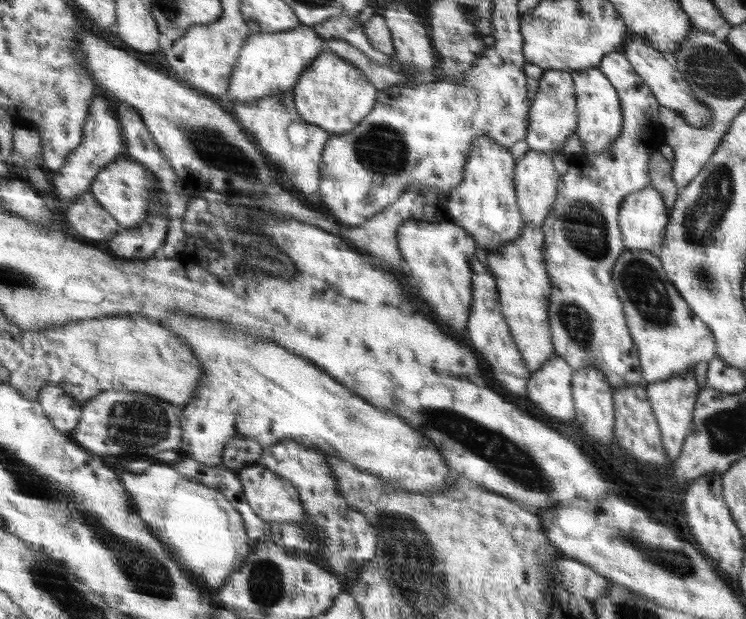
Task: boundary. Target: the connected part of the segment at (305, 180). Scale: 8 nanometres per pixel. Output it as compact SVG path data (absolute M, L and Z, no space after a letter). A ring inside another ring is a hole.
M282 93L279 95L268 95L252 101L240 102L234 101L236 116L244 128L252 132L252 136L256 137L256 145L259 149L268 155L268 160L272 164L276 164L277 170L284 172L286 180L290 180L290 184L296 188L298 196L304 196L303 199L310 202L314 206L319 194L320 178L322 178L322 162L323 150L330 138L328 131L320 128L320 125L312 124L300 116L300 112L296 111L293 93ZM290 124L302 124L306 130L306 144L304 146L294 146L290 142L288 136L288 126Z

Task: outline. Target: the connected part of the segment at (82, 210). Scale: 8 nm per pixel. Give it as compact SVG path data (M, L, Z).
M92 192L84 193L66 211L70 226L87 240L111 241L124 230L120 221Z

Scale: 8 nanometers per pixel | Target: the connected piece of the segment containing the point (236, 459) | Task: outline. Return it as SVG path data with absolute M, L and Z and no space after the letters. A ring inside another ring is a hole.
M236 436L228 440L223 453L223 465L226 468L239 471L251 465L262 465L262 446L255 444L253 437Z

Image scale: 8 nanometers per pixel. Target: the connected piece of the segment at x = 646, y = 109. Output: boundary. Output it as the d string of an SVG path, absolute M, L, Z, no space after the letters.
M619 50L610 52L607 56L604 56L603 60L600 60L600 71L606 75L608 81L612 83L614 89L618 93L620 101L620 108L622 110L622 129L620 129L620 135L613 140L609 148L604 149L604 153L592 153L583 162L585 166L589 166L595 172L582 172L582 180L580 182L570 182L566 180L566 176L561 176L559 179L558 198L555 200L554 206L552 206L552 212L548 215L544 226L542 226L542 232L546 237L546 250L544 254L546 256L548 276L551 277L552 282L552 296L551 296L551 308L550 308L550 322L551 322L551 342L553 345L554 354L564 358L564 361L569 364L573 372L577 372L586 366L597 366L605 376L608 377L609 383L612 387L624 387L624 386L637 386L642 383L642 373L638 366L639 352L636 350L630 332L626 324L626 317L624 316L622 302L618 298L618 292L616 292L612 284L612 269L614 268L617 258L622 251L626 250L626 246L623 244L623 235L619 228L619 208L622 206L622 202L628 195L639 191L640 189L648 186L650 183L650 175L648 174L648 160L651 159L654 152L658 152L661 145L666 144L664 142L664 129L660 122L660 104L659 100L656 100L655 93L652 92L652 88L648 87L648 84L644 83L643 77L639 75L631 64L631 61L627 57L620 53Z

